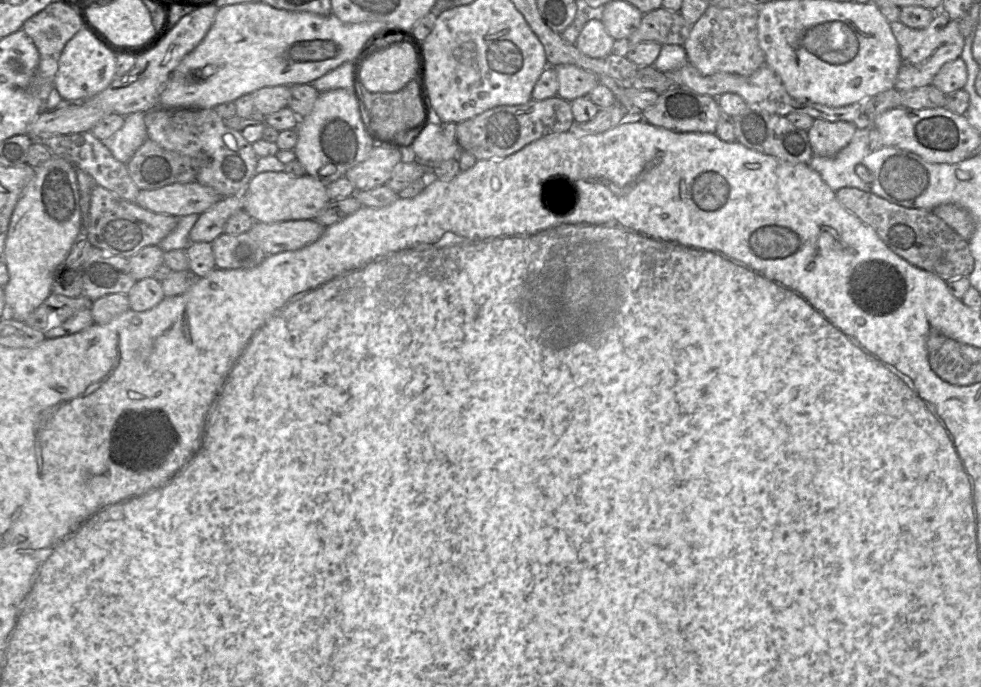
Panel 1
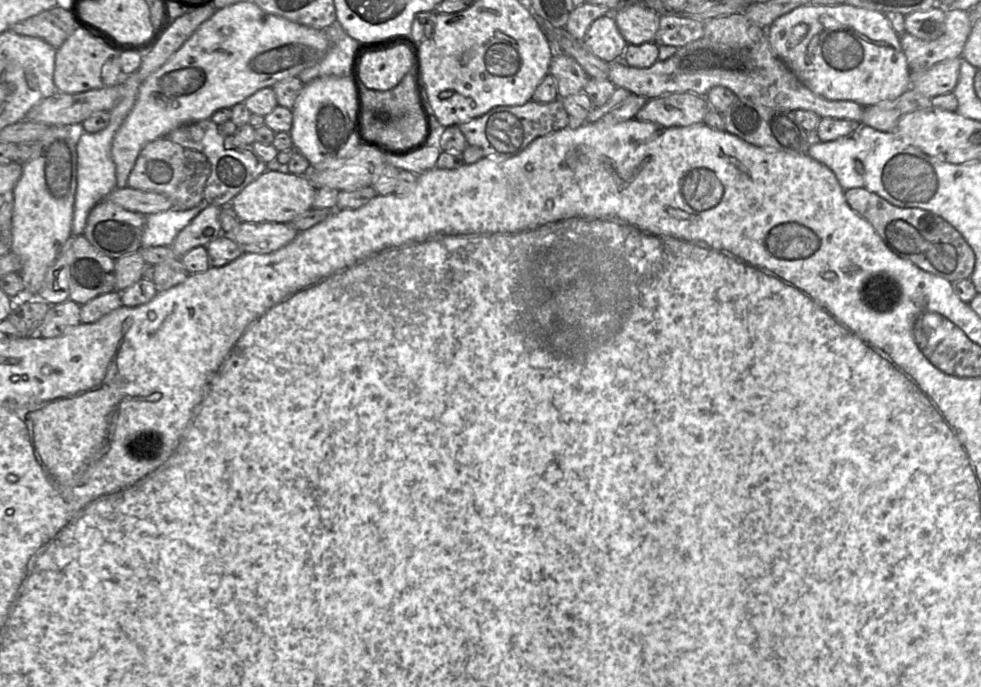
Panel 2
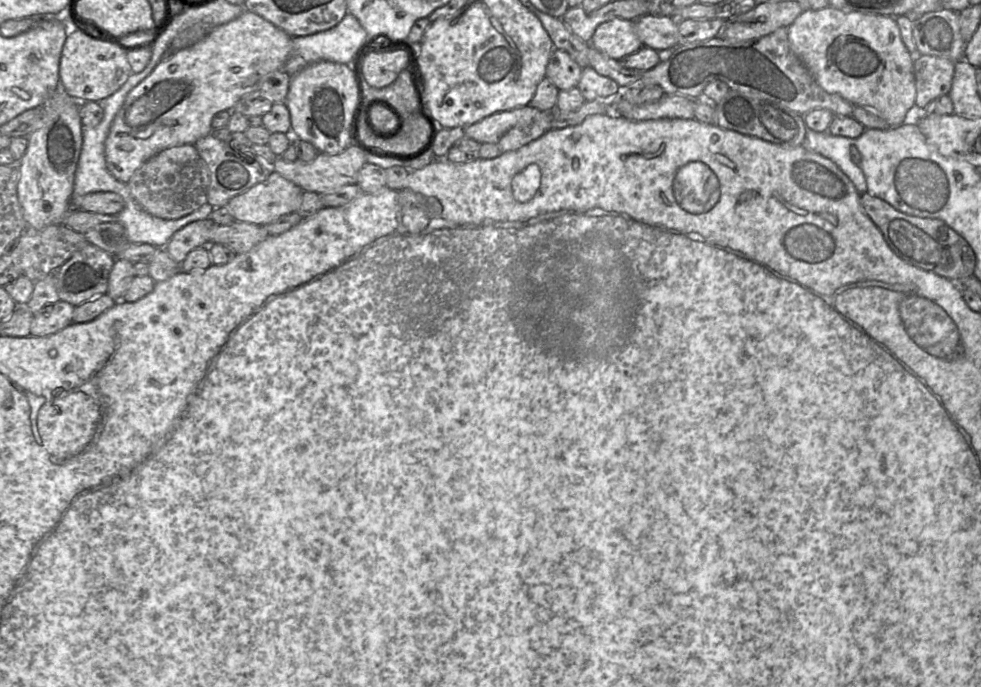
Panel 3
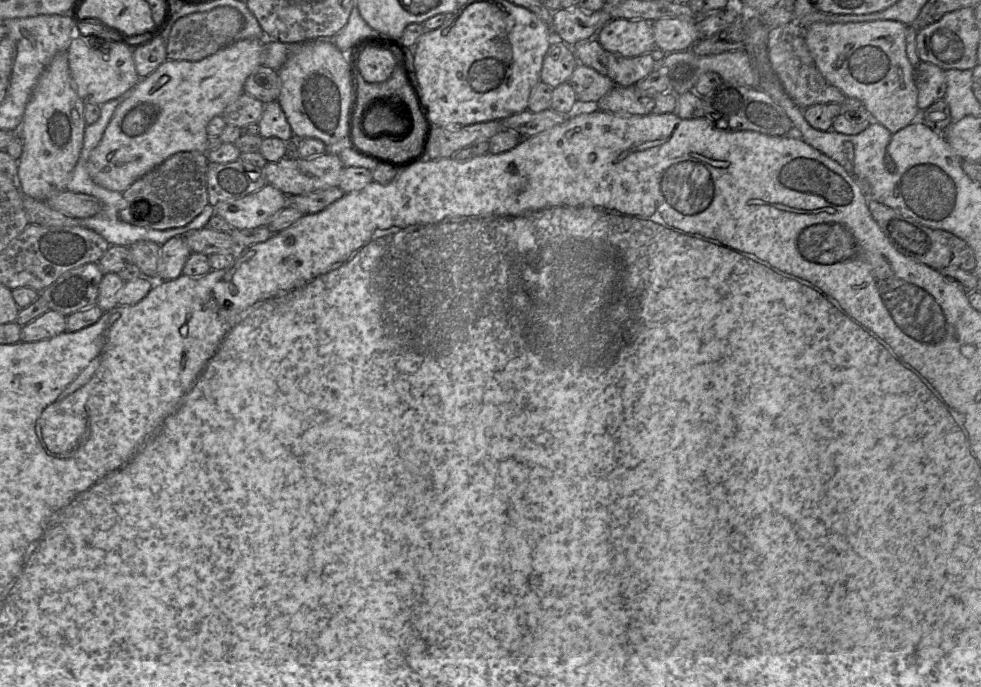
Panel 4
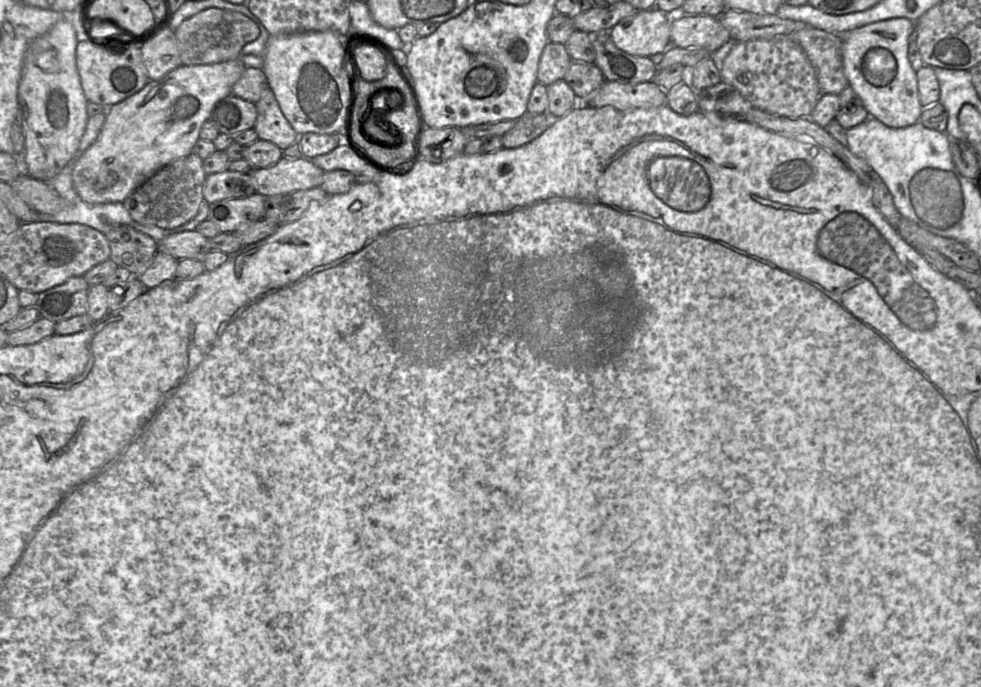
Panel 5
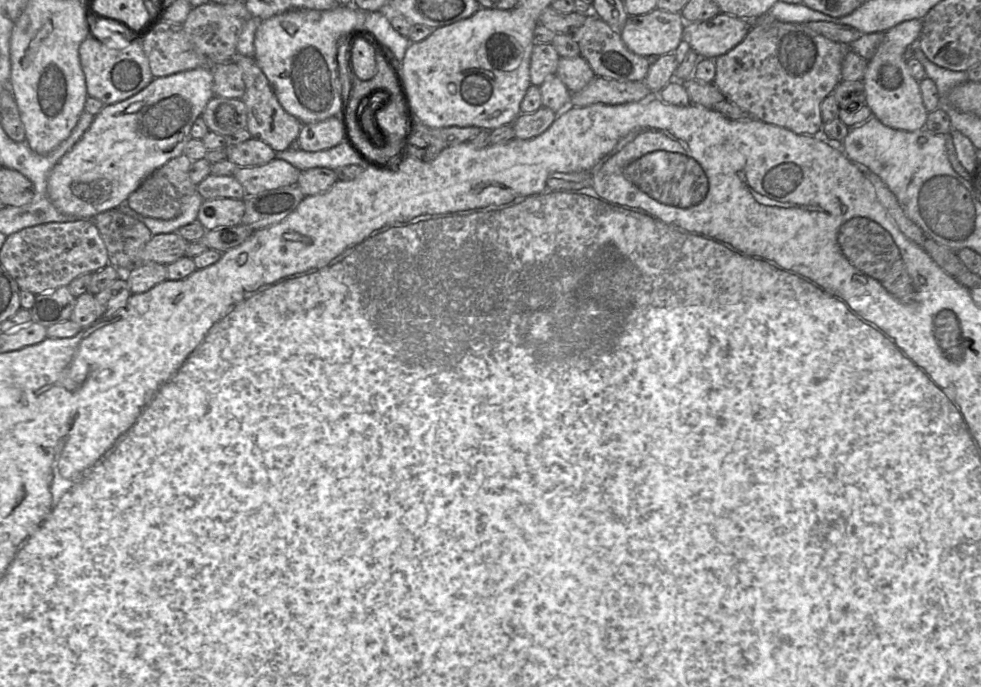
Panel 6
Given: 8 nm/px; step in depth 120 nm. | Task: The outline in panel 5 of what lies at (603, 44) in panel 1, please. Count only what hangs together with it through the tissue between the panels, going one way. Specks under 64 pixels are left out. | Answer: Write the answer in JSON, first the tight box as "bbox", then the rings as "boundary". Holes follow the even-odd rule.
{"bbox":[609,8,674,56],"boundary":[[[658,8],[638,11],[609,30],[616,47],[634,56],[653,56],[671,46],[670,26],[674,16]]]}

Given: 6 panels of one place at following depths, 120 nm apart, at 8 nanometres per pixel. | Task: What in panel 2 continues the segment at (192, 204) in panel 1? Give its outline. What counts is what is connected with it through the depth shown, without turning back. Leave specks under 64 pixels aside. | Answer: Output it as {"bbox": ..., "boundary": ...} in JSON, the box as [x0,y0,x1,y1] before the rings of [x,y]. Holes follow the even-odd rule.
{"bbox":[106,187,172,216],"boundary":[[[129,187],[117,188],[106,198],[126,210],[146,216],[172,209],[172,203],[166,196]]]}

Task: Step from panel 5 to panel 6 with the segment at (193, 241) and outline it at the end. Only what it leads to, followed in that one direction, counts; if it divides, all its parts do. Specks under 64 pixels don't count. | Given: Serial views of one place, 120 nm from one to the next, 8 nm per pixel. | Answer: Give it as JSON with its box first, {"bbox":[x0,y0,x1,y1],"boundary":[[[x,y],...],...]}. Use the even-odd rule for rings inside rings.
{"bbox":[138,232,191,264],"boundary":[[[175,232],[154,235],[138,254],[138,264],[171,264],[186,256],[188,243],[191,242]]]}

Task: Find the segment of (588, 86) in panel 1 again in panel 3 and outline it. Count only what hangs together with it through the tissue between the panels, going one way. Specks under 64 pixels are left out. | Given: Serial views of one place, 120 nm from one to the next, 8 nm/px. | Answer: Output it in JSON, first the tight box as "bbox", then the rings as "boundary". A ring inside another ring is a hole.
{"bbox":[546,49,582,90],"boundary":[[[554,49],[547,64],[546,77],[559,90],[569,90],[578,86],[582,69],[569,53]]]}

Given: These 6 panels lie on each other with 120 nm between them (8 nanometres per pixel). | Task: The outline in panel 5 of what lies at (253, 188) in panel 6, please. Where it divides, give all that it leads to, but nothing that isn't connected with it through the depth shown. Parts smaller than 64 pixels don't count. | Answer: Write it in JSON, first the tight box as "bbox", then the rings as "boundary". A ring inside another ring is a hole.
{"bbox":[248,156,325,197],"boundary":[[[283,156],[270,167],[251,169],[248,173],[255,181],[256,193],[268,197],[320,187],[325,172],[305,157]]]}

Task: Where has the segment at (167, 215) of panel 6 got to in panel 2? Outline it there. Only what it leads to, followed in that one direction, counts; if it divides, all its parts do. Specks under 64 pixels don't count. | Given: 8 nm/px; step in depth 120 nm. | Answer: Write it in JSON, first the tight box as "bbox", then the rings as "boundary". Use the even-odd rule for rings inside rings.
{"bbox":[127,137,211,211],"boundary":[[[161,137],[149,142],[141,150],[129,175],[127,186],[162,194],[171,201],[172,210],[184,211],[203,202],[204,188],[210,172],[211,165],[203,153],[184,148],[167,137]]]}

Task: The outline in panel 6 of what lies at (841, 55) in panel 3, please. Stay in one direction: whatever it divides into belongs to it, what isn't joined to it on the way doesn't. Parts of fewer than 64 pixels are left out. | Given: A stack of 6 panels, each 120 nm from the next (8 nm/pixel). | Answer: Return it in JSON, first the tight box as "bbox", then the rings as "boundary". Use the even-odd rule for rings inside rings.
{"bbox":[862,20,927,131],"boundary":[[[922,20],[903,21],[884,33],[883,40],[868,61],[862,82],[865,103],[883,125],[897,130],[916,131],[925,128],[927,110],[923,104],[919,82],[910,74],[903,54],[917,44]]]}

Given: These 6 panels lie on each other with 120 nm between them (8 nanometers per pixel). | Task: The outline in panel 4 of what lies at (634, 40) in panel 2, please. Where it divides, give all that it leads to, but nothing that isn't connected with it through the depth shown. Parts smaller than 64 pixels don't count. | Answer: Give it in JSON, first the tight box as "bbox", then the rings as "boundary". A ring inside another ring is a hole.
{"bbox":[654,18,699,53],"boundary":[[[662,18],[654,21],[656,48],[665,53],[690,49],[699,40],[696,23],[692,18]]]}

